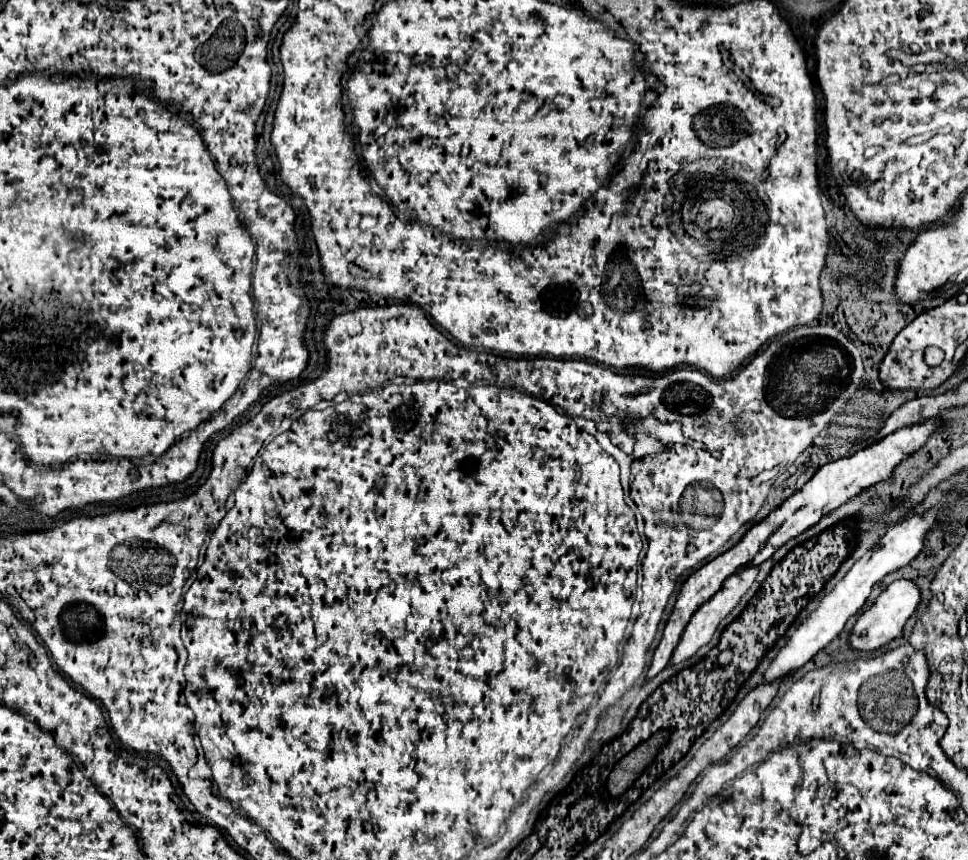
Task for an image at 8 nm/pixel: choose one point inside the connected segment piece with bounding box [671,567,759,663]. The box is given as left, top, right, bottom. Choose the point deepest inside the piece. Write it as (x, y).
(702, 626)

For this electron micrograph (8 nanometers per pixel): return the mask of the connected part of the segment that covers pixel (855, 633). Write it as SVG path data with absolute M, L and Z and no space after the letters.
M899 579L887 585L887 589L877 597L877 601L857 619L853 631L851 631L851 645L859 651L873 651L891 639L899 637L909 617L917 611L921 603L921 591L915 581L911 579Z

